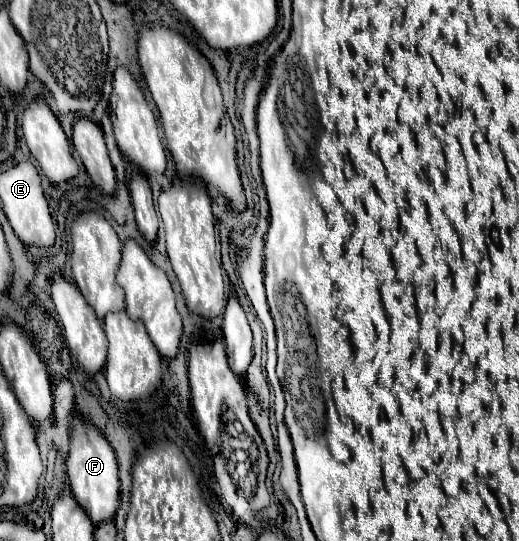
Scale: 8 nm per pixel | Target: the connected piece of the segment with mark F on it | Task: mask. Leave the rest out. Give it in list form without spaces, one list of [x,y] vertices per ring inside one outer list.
[[[81,418],[73,420],[71,450],[67,458],[67,476],[69,476],[73,498],[77,500],[77,504],[81,504],[81,508],[85,508],[87,516],[95,524],[115,516],[119,508],[119,472],[117,472],[115,452],[105,440],[105,436],[95,426],[83,422]]]

